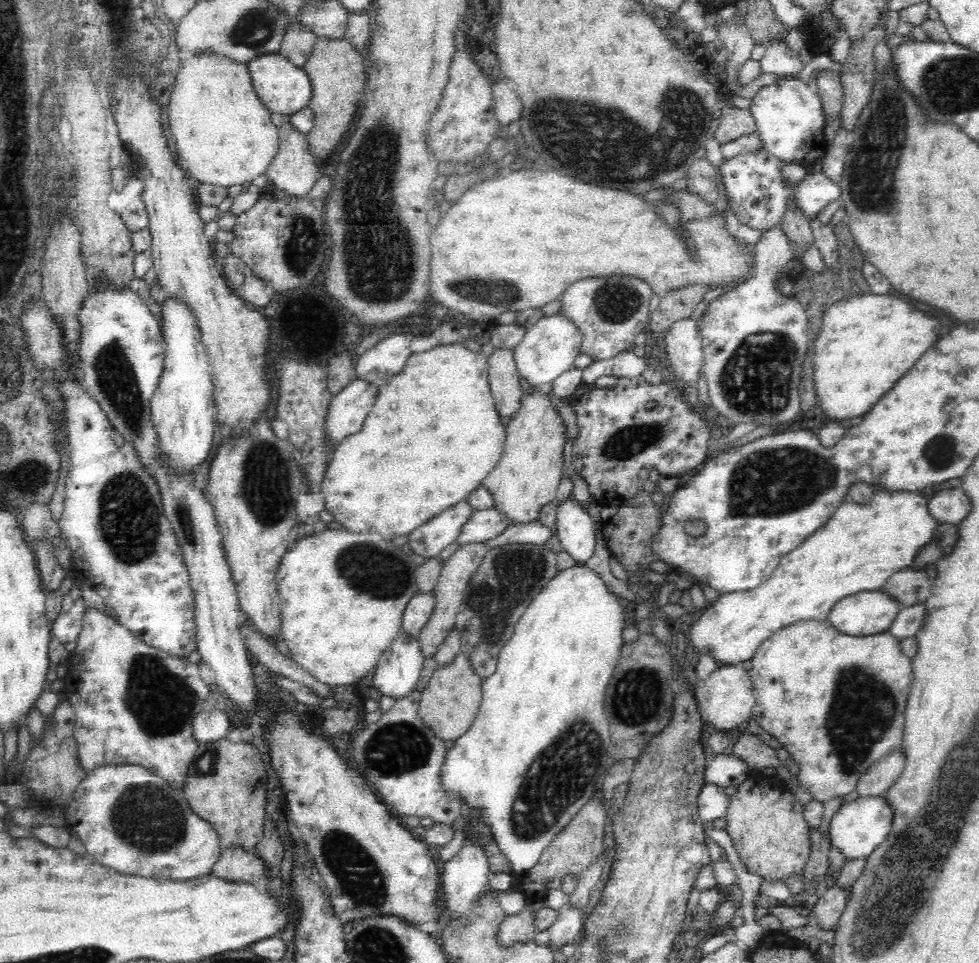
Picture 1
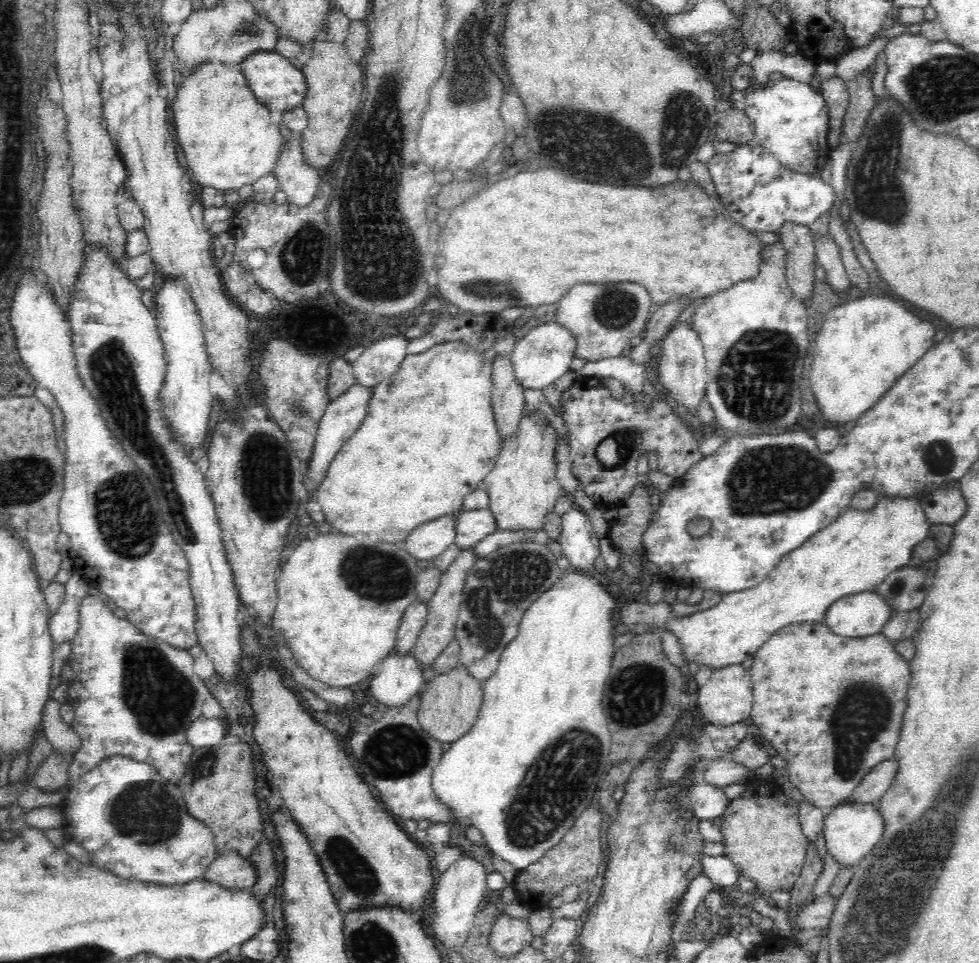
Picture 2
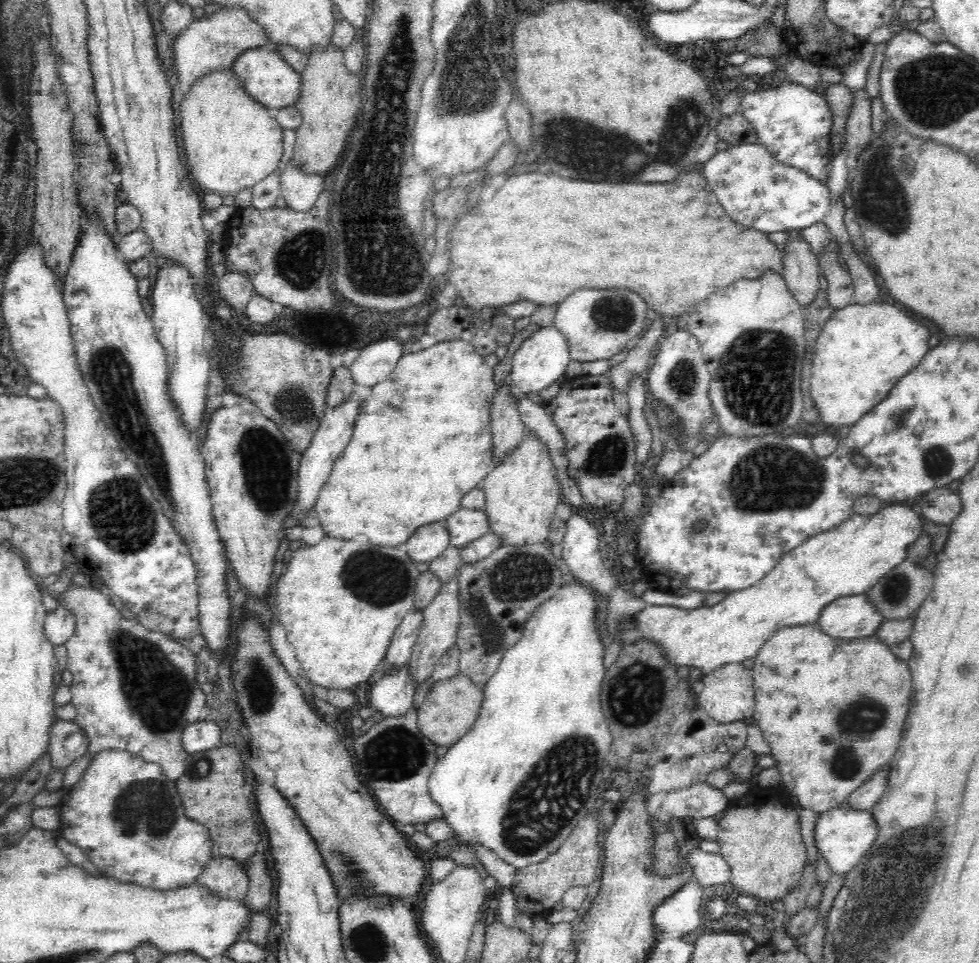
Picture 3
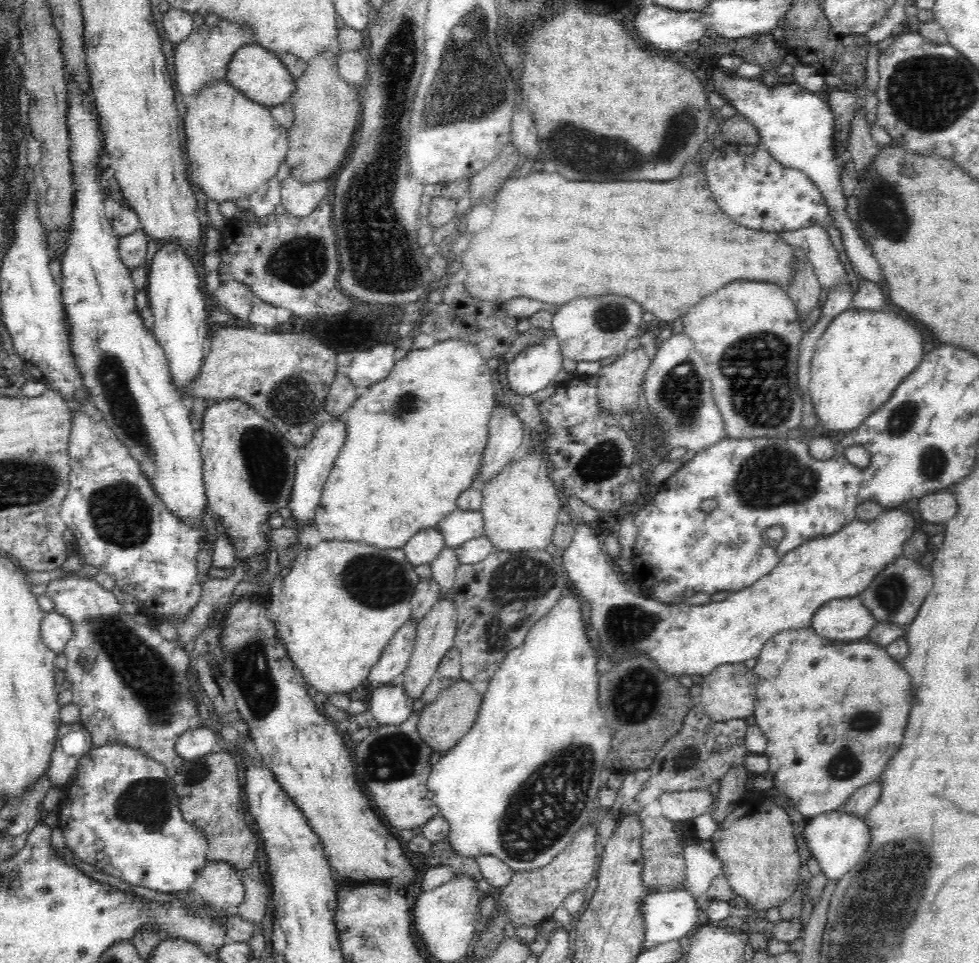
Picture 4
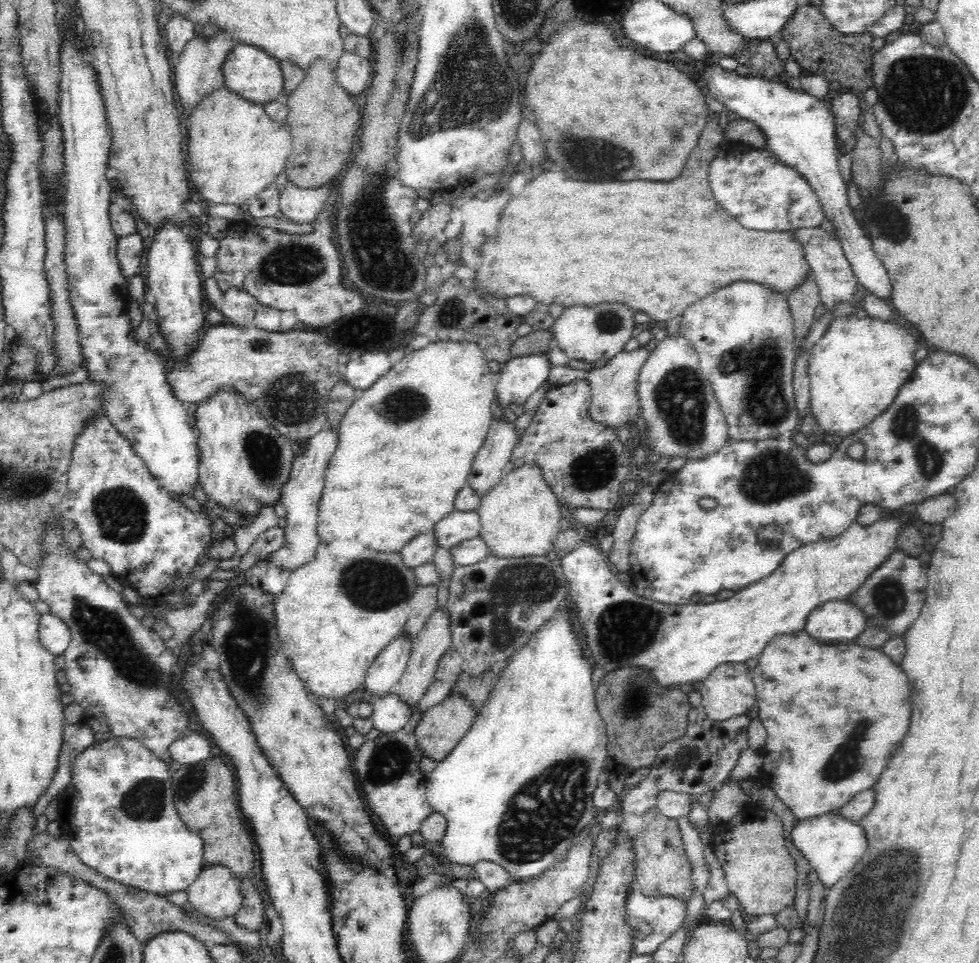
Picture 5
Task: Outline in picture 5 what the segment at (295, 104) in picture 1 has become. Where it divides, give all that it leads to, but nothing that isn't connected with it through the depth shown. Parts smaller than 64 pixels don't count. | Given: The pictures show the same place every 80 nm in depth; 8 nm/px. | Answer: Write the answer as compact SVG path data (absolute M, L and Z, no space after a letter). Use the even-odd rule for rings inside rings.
M242 42L238 46L234 46L226 56L223 69L224 86L256 104L264 105L268 104L268 102L281 100L284 90L286 90L286 81L280 61L257 46L247 45Z

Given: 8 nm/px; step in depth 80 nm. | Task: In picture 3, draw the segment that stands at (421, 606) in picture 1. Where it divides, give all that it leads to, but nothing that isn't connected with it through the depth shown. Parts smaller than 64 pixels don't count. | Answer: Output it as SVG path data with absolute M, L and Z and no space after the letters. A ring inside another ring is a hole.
M414 606L404 615L388 646L385 670L403 665L409 660L421 630L423 616L424 611Z

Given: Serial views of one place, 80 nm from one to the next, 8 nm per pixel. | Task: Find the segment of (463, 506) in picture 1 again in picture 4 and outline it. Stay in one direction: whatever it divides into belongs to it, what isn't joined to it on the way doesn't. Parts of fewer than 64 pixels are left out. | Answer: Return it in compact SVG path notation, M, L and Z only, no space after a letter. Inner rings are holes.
M430 527L419 530L408 539L403 546L406 553L406 560L417 567L428 564L444 550L444 537L437 527Z

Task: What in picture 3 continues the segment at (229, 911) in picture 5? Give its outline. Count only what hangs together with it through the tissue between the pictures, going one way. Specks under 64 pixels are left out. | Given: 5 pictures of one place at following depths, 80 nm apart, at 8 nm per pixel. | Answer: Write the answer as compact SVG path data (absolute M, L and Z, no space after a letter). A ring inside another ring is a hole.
M228 856L210 860L196 881L221 898L228 899L245 899L250 886L244 862Z

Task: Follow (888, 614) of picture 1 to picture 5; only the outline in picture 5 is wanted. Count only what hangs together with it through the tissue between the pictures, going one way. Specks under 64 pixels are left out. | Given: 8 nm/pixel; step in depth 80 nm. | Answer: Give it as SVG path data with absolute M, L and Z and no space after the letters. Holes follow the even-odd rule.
M831 600L810 612L806 631L820 642L853 642L866 627L869 618L862 609L846 600Z

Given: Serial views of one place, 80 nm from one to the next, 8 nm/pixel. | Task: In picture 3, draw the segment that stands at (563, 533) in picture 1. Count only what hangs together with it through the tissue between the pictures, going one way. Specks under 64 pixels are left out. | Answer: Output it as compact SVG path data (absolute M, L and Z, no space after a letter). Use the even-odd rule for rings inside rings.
M886 503L873 515L850 513L845 521L837 527L808 537L798 545L790 554L786 553L778 564L761 581L756 582L741 591L729 593L720 604L706 608L706 605L694 609L682 609L671 605L654 605L644 602L641 598L634 597L630 592L622 589L610 569L602 561L600 545L602 537L598 533L594 522L586 513L574 511L565 520L565 531L562 541L562 557L568 565L573 576L590 585L602 601L606 601L604 620L606 628L614 638L622 639L622 646L638 642L640 639L652 640L660 643L666 651L668 661L674 666L696 666L704 675L718 669L721 665L743 662L755 658L761 646L777 630L790 626L812 625L819 622L822 610L840 597L854 596L867 593L878 580L888 574L894 566L901 565L907 560L907 550L910 544L922 534L925 524L916 516L914 508L900 503Z

